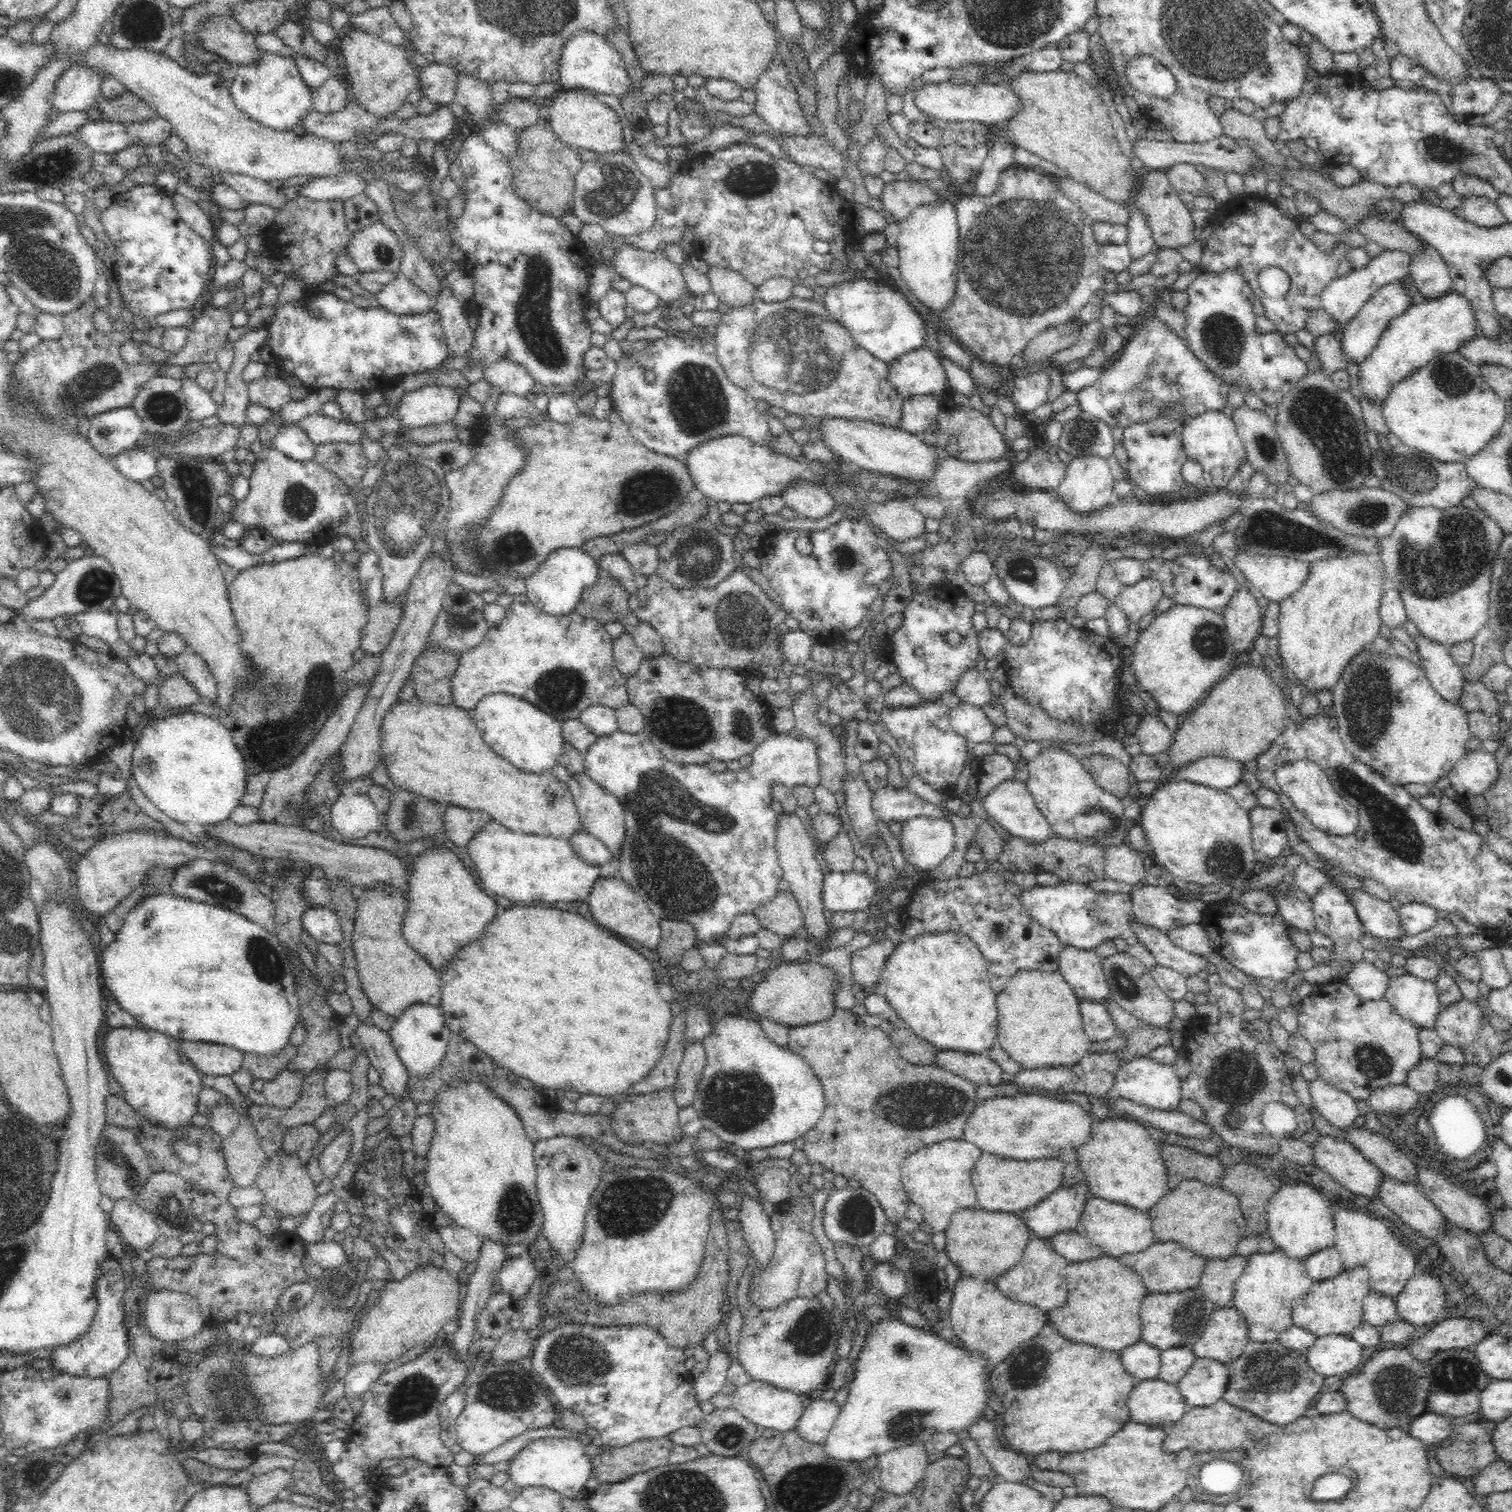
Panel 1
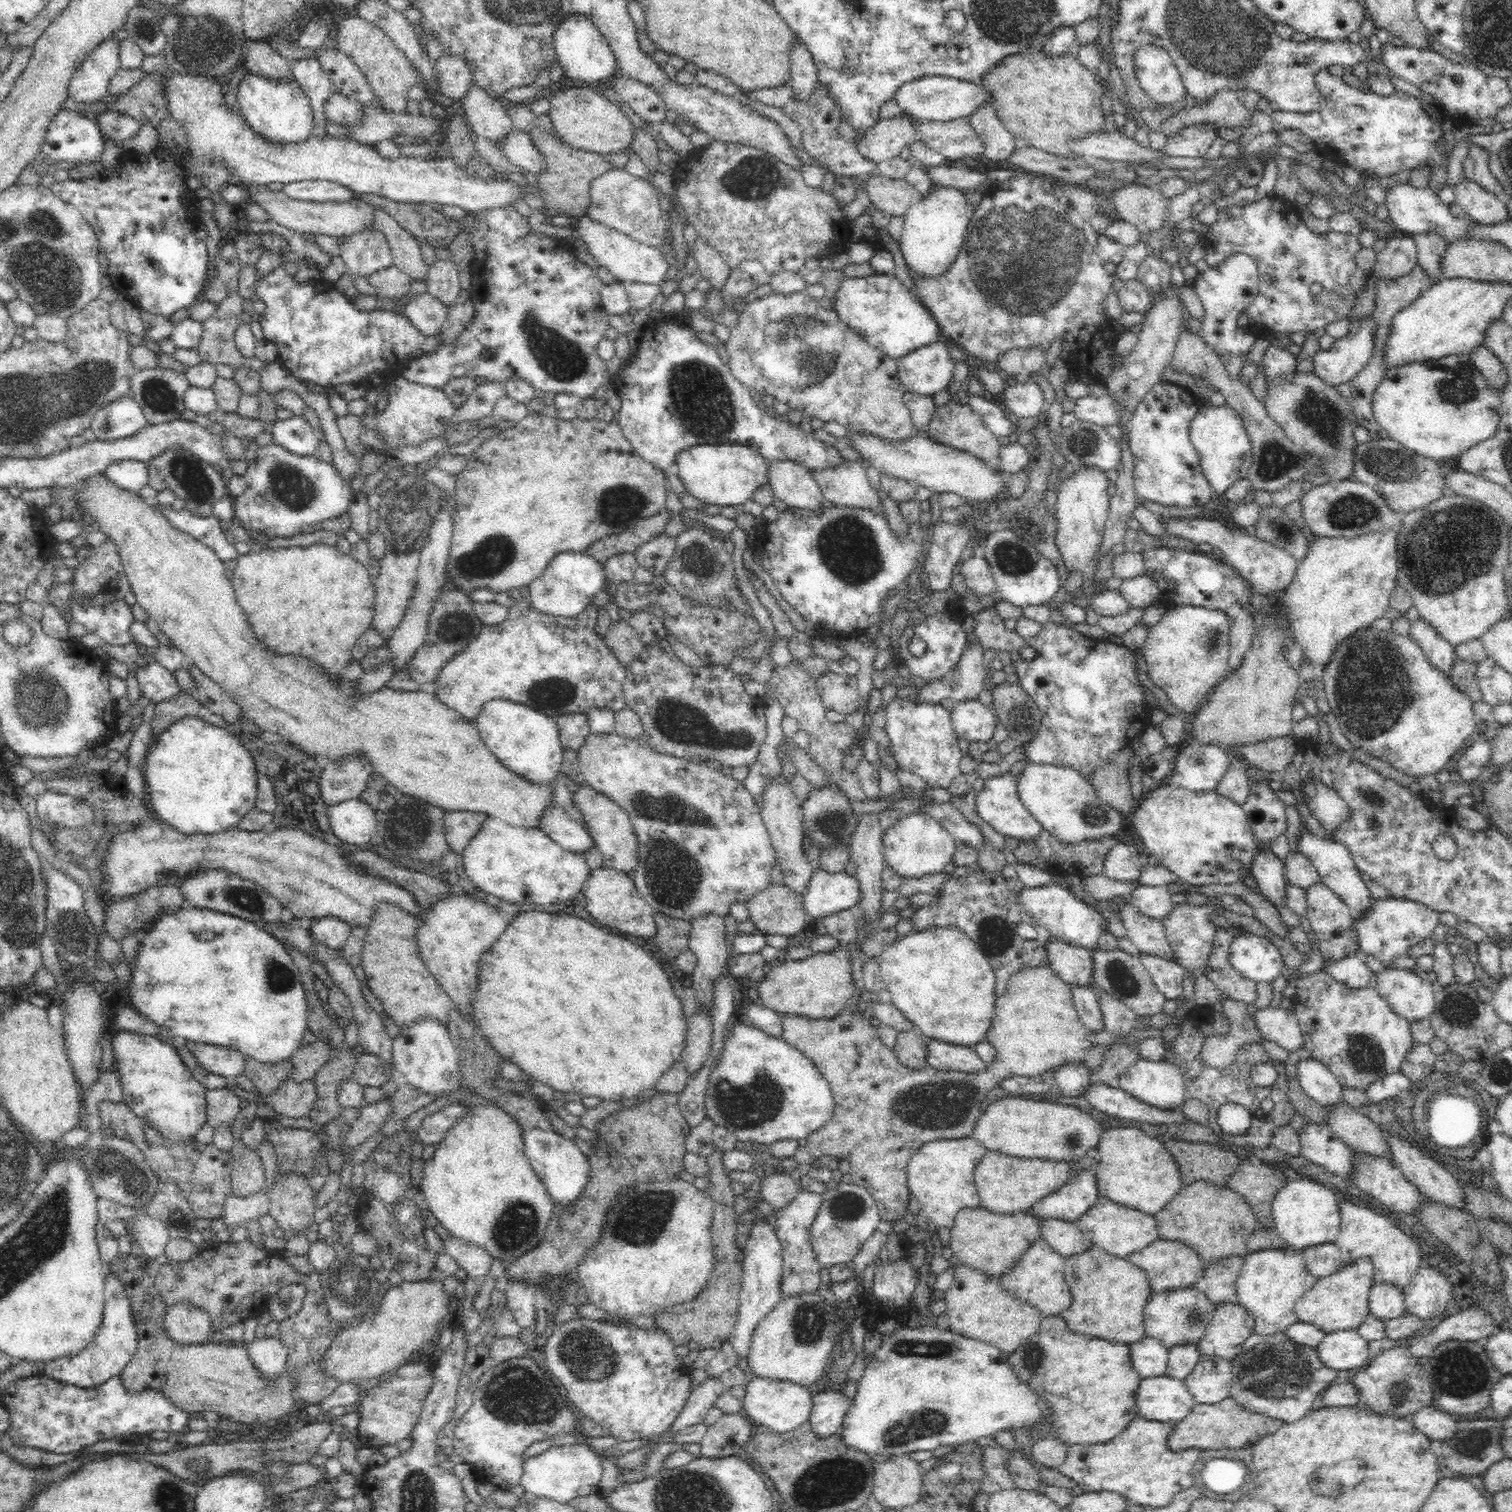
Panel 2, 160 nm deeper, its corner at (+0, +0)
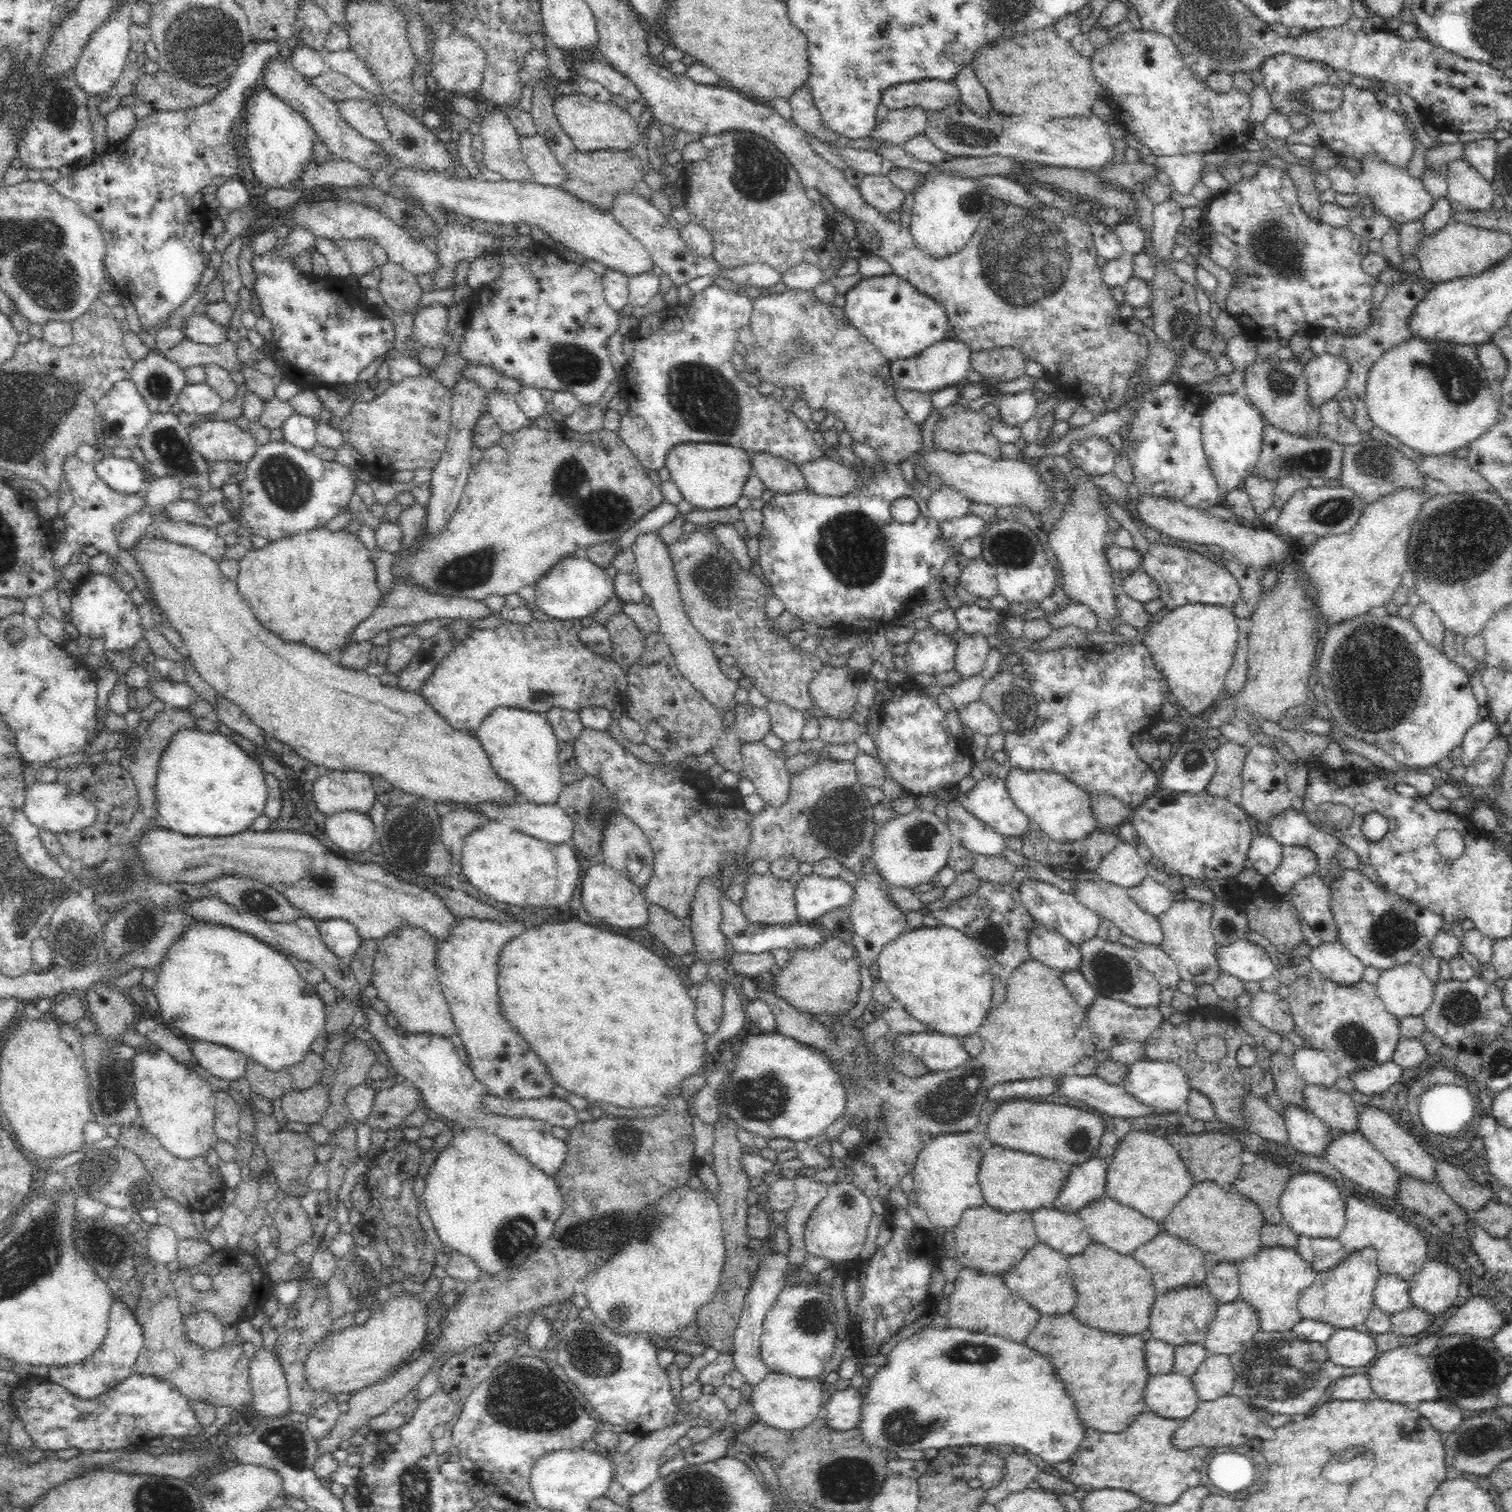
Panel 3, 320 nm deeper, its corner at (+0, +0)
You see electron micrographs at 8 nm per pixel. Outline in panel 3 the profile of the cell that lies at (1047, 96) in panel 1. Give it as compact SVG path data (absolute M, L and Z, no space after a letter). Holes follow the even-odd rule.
M1053 26L986 46L971 68L988 92L993 110L1006 118L1034 115L1046 121L1090 119L1102 88L1090 60L1080 55L1070 41L1058 38Z

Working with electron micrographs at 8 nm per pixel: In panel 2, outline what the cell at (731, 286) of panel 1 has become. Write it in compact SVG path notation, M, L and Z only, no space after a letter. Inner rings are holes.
M697 238L694 242L693 255L698 265L697 272L708 281L711 290L724 291L732 269L722 260L722 257L704 241Z

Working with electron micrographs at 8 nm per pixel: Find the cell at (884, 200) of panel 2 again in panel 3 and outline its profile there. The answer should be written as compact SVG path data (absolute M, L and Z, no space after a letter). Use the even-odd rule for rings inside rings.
M880 173L864 176L857 189L864 203L884 216L889 212L901 211L908 196L902 188L898 189L891 179Z

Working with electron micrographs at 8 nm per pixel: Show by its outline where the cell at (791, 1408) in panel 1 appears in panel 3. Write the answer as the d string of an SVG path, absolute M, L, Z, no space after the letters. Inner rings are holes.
M769 1372L760 1382L752 1386L750 1402L753 1406L754 1420L778 1430L789 1431L804 1428L821 1417L822 1389L825 1385L826 1383L818 1378L806 1379Z

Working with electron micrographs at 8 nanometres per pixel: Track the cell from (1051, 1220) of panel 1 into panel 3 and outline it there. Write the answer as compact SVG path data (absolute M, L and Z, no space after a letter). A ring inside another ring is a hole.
M1096 1156L1073 1166L1052 1206L1056 1210L1075 1214L1086 1208L1090 1202L1104 1196L1106 1167L1107 1162Z

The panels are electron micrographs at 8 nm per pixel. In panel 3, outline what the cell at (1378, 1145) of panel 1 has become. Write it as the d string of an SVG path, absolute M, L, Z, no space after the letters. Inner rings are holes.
M1307 1084L1303 1096L1307 1109L1316 1115L1329 1129L1339 1134L1358 1134L1358 1104L1338 1087L1322 1089Z

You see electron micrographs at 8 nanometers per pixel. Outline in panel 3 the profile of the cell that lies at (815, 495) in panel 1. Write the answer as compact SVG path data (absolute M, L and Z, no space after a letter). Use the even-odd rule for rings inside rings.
M765 452L751 454L753 472L776 494L798 494L809 488L800 467L792 461Z

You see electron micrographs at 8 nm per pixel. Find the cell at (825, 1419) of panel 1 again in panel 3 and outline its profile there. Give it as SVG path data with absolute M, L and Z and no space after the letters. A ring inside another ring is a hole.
M851 1386L844 1390L836 1389L824 1402L821 1418L830 1430L845 1431L855 1428L862 1399L860 1391Z

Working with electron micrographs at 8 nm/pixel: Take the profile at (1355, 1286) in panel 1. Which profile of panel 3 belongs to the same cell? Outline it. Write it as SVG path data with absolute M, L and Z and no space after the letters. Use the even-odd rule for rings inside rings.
M1371 1246L1349 1254L1338 1266L1324 1272L1319 1272L1318 1278L1300 1295L1297 1307L1302 1319L1324 1322L1324 1324L1333 1326L1336 1329L1361 1330L1365 1325L1367 1316L1374 1307L1373 1288L1380 1275L1377 1252Z

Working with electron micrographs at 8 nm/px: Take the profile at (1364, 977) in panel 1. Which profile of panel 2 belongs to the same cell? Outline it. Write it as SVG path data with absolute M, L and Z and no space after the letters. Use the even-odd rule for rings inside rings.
M1352 954L1340 962L1332 962L1323 967L1336 982L1345 984L1350 988L1376 989L1378 977L1365 963L1364 957Z

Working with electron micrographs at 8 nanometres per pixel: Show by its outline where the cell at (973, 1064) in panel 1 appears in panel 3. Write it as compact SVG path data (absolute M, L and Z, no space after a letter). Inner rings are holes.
M933 1031L928 1034L899 1034L896 1050L910 1052L934 1072L958 1068L972 1059L962 1040Z

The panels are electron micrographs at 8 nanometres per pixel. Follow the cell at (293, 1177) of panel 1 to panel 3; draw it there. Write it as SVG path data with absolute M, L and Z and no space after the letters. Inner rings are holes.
M287 1195L278 1202L273 1216L278 1231L277 1249L284 1255L294 1253L295 1246L308 1240L313 1233L313 1224L308 1213L300 1205L301 1195Z

